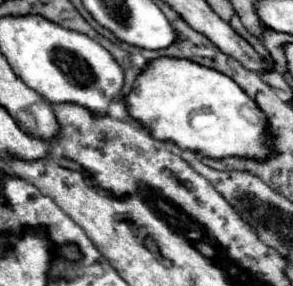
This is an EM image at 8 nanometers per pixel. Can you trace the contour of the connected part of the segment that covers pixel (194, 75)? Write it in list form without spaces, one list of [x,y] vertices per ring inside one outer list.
[[[157,57],[135,77],[133,89],[123,97],[123,105],[135,121],[139,121],[157,141],[171,141],[181,149],[189,149],[215,159],[241,155],[265,159],[273,153],[267,147],[265,115],[245,95],[245,91],[227,75],[201,67],[189,59]]]

